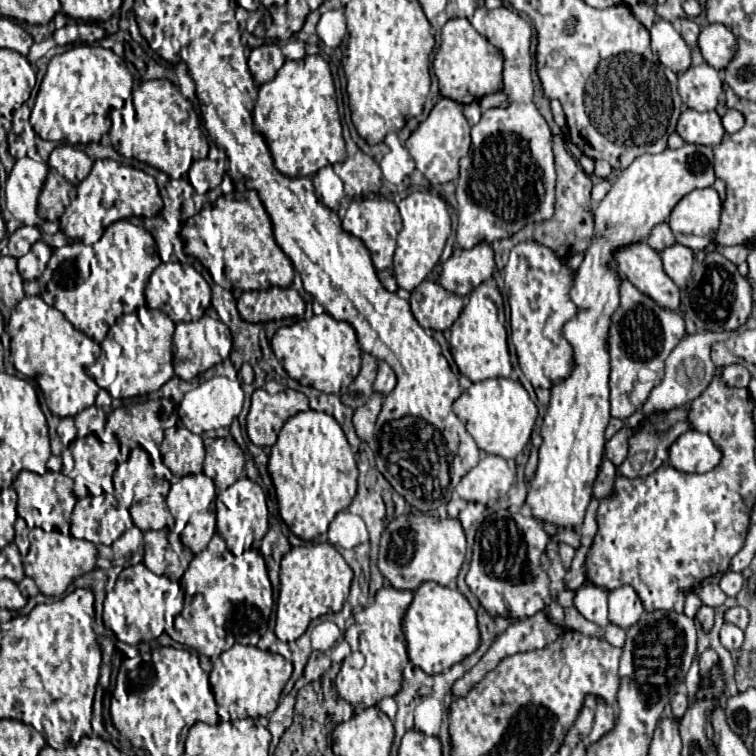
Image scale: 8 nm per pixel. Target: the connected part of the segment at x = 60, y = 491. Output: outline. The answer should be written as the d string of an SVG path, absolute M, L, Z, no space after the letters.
M22 470L12 484L12 488L18 494L18 516L22 516L26 520L28 528L40 526L48 532L54 526L62 526L72 536L70 533L71 514L77 502L76 496L72 492L72 486L74 486L72 478L68 478L60 472L56 474L56 472L47 471L46 474L40 476L40 474Z

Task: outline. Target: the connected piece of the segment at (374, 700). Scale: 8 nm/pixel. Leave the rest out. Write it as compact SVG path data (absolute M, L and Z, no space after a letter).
M382 586L374 600L354 614L354 622L348 626L344 640L350 644L352 650L358 650L364 656L364 666L354 668L350 664L350 656L342 660L342 668L336 676L338 694L350 702L354 708L368 708L376 706L384 696L394 696L402 686L402 670L408 664L406 654L406 640L402 632L402 618L406 608L412 602L410 590L396 590L394 586Z

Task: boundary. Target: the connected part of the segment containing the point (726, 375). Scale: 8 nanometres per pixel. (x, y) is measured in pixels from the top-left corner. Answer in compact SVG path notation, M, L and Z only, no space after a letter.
M730 364L724 368L722 372L722 380L728 384L728 386L738 386L738 388L746 388L748 382L750 382L750 372L742 366L742 364Z

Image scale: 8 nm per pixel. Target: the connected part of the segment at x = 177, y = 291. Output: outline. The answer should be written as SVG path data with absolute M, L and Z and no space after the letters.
M180 262L161 263L150 276L145 289L146 305L168 314L174 322L190 322L204 314L211 305L212 293L208 282L190 266Z

